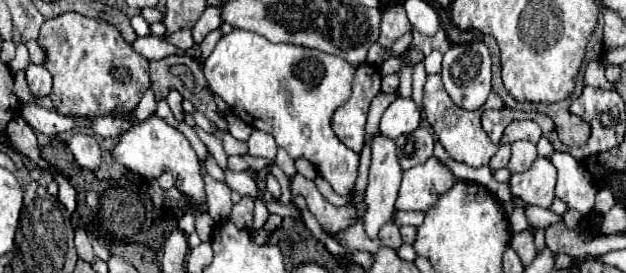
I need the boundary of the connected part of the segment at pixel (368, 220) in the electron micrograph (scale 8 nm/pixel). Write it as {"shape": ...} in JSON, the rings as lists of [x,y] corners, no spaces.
{"shape":[[[378,133],[370,139],[370,147],[372,147],[372,165],[370,165],[370,177],[368,177],[366,197],[364,197],[368,209],[364,211],[362,221],[364,221],[366,233],[370,237],[376,237],[380,227],[392,219],[394,203],[396,203],[396,197],[398,197],[400,181],[402,181],[402,167],[400,167],[398,157],[396,157],[396,145],[390,137],[384,137],[382,133]]]}

